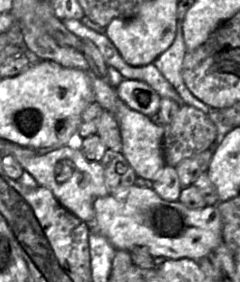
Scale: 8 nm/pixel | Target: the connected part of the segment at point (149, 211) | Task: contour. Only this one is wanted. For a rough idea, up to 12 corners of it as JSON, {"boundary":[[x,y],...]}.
{"boundary":[[131,186],[95,202],[116,250],[198,262],[223,242],[217,205]]}

